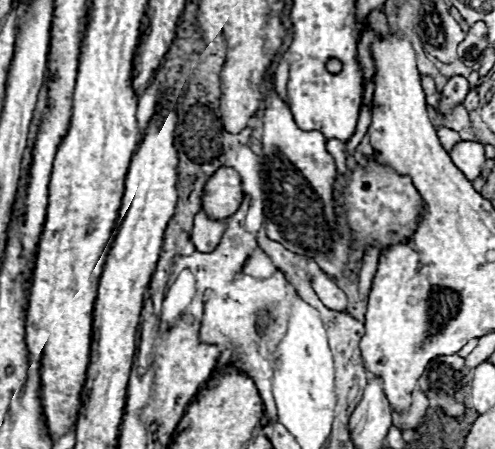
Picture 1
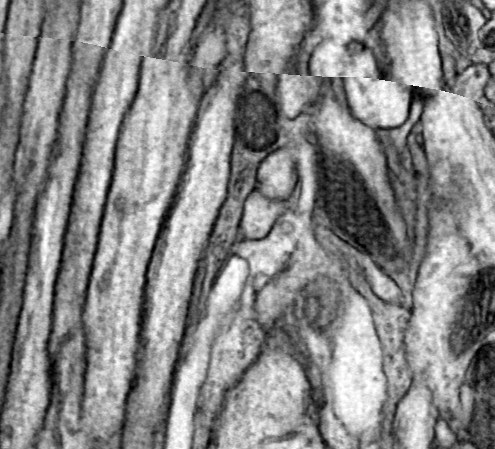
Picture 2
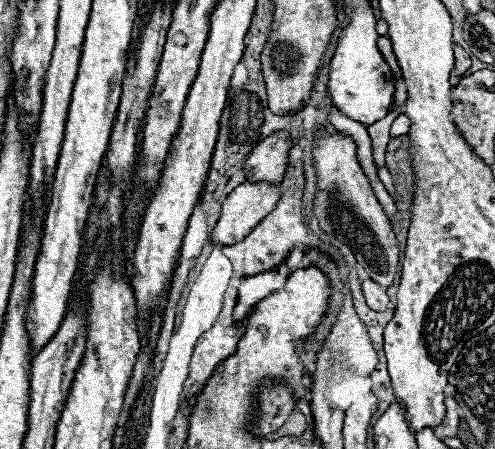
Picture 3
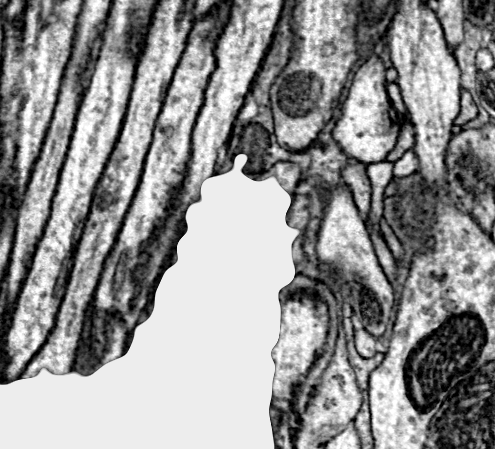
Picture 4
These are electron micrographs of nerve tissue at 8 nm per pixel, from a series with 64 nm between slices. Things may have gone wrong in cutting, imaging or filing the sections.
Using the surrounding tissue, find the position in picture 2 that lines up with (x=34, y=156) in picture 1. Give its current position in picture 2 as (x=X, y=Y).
(x=101, y=119)

